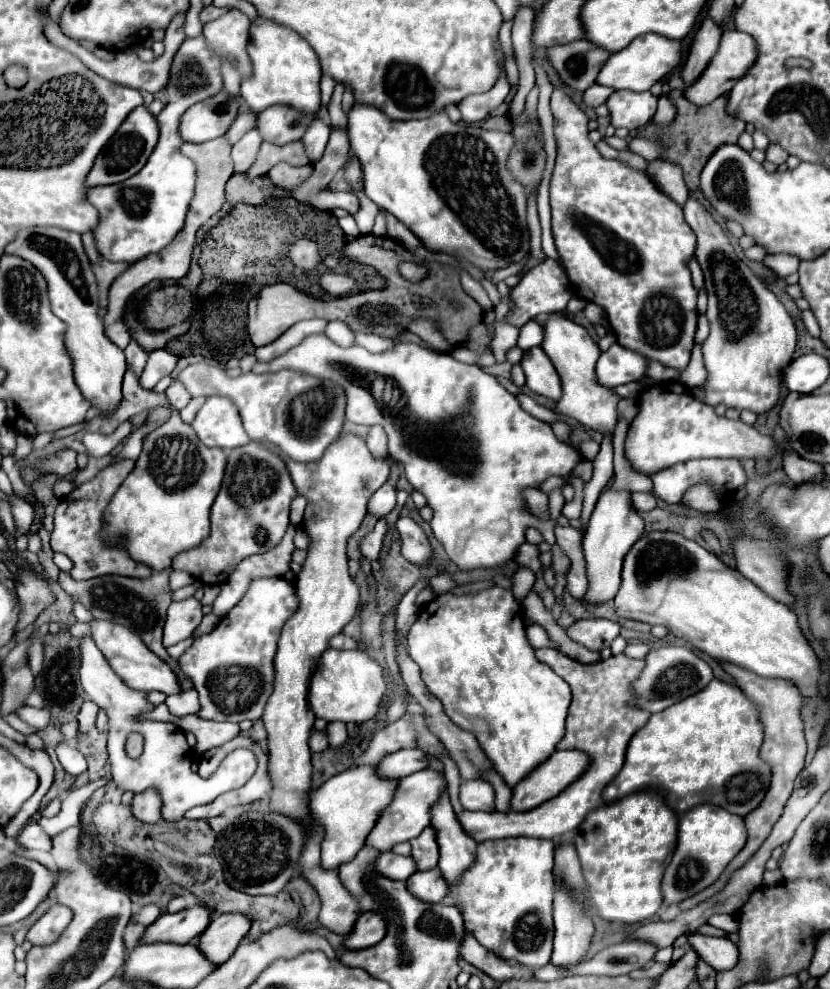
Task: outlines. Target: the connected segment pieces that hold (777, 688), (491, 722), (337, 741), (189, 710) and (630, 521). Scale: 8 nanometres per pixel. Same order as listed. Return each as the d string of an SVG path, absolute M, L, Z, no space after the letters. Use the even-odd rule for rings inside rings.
M718 660L718 664L736 680L736 684L744 690L744 694L760 706L760 718L764 724L764 744L762 744L762 758L772 766L772 780L770 780L770 792L766 794L766 800L758 806L758 810L750 812L746 820L748 828L748 842L742 848L742 852L736 858L742 858L744 862L762 846L762 842L768 838L772 826L778 822L778 818L784 812L784 806L794 790L794 778L804 768L804 756L806 756L806 740L804 740L804 722L800 716L802 710L802 694L790 680L778 680L778 678L762 678L746 668L740 668L732 662Z
M494 586L494 588L488 588L480 594L474 594L474 596L454 596L454 594L444 594L444 596L436 596L436 600L432 600L428 604L428 616L418 616L418 620L414 622L414 626L410 628L410 634L408 634L408 654L410 658L418 664L420 668L420 676L426 684L426 688L442 702L444 706L444 712L446 716L458 724L462 730L466 732L472 732L480 746L484 748L486 756L494 762L494 768L496 772L504 778L506 786L508 788L514 788L520 780L524 780L534 768L538 768L542 762L546 762L554 752L556 752L556 746L558 742L564 738L564 720L566 720L566 710L570 706L570 700L572 700L572 694L570 694L570 686L544 662L540 662L536 656L534 656L534 650L532 646L528 644L526 640L526 632L524 632L524 622L522 622L522 608L520 604L514 600L512 592L508 588L500 588L500 586Z
M330 722L326 732L328 732L328 744L330 744L330 748L340 748L346 742L346 738L348 738L346 726L342 722Z
M194 690L178 692L166 698L166 706L172 716L188 716L198 712L198 694Z
M606 490L600 494L596 508L590 516L588 530L584 534L584 558L586 558L586 576L588 576L588 590L584 594L584 602L590 606L600 606L612 600L618 592L620 584L620 570L626 552L632 544L644 534L644 520L630 504L628 492L614 492Z

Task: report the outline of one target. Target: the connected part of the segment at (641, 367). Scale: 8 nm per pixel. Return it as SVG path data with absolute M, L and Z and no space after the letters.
M616 342L606 352L602 352L596 364L596 374L600 384L606 384L608 388L616 388L620 384L628 384L644 378L648 364L650 358L642 356L640 352L628 350Z

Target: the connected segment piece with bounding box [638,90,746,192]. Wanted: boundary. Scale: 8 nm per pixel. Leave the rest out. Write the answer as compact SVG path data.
M670 90L670 100L676 106L678 114L676 118L668 124L668 126L656 126L656 124L648 124L638 138L646 138L646 140L660 140L664 142L662 146L662 154L660 160L668 160L674 162L682 168L684 174L684 182L688 186L690 192L694 192L700 186L700 172L706 166L708 158L724 144L736 144L738 136L744 132L746 124L738 118L732 118L726 114L726 96L720 96L718 100L714 100L714 104L708 106L694 106L690 100L684 98L682 90Z

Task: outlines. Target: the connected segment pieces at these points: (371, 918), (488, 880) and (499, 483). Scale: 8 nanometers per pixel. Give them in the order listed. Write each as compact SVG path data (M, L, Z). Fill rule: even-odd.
M364 912L354 930L346 936L348 950L362 950L378 944L386 936L386 920L378 912Z
M510 838L510 840L486 840L478 844L478 854L468 874L462 876L462 884L454 886L454 898L464 912L464 926L474 938L490 952L502 958L518 960L528 968L542 968L550 962L552 954L552 900L554 900L554 842L540 838Z
M312 334L284 356L272 362L258 362L252 372L278 372L282 368L294 368L310 376L340 382L348 396L346 420L384 428L390 456L402 464L406 480L414 490L424 494L428 506L432 506L432 532L460 570L498 568L514 560L524 542L526 528L536 522L522 496L524 488L540 488L548 476L568 476L582 460L576 448L560 442L548 424L524 412L518 398L492 374L478 366L462 364L450 354L438 354L412 342L396 342L390 352L370 354L362 346L342 348L324 334Z

